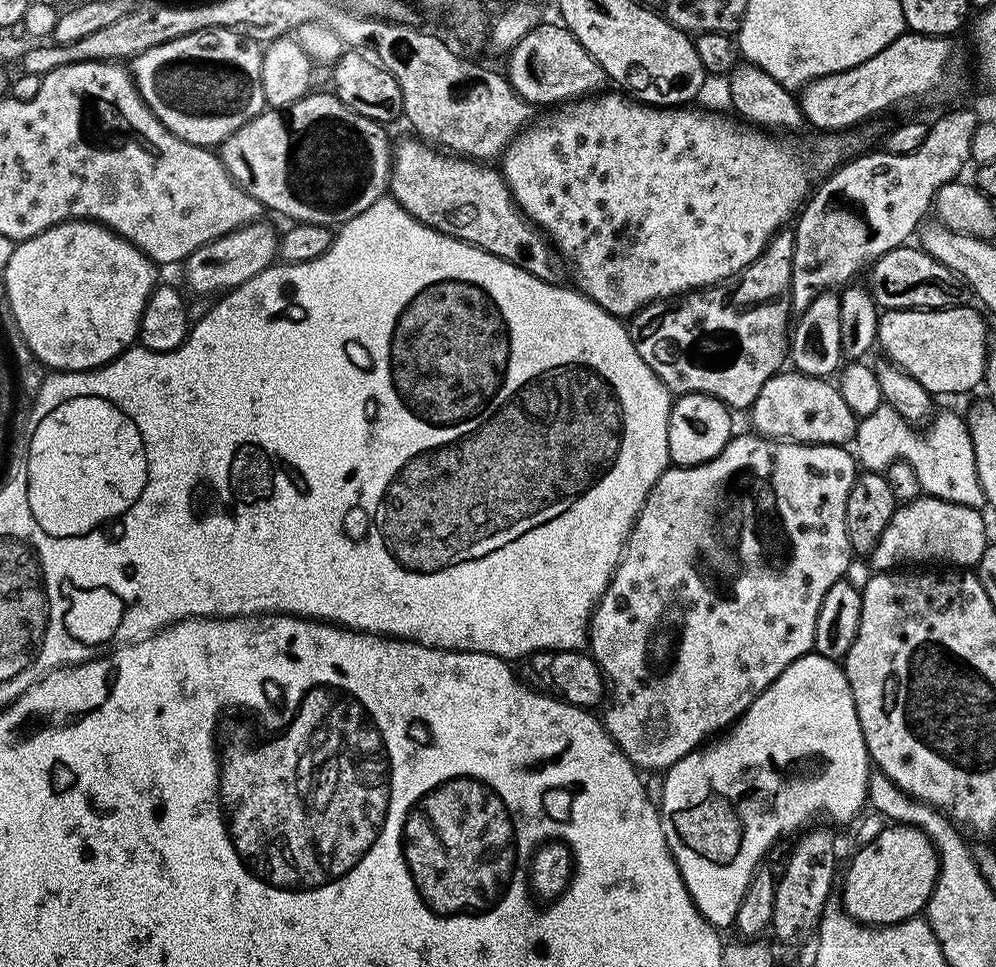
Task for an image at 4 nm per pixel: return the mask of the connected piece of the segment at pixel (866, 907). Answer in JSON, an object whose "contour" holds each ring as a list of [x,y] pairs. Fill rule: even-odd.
{"contour":[[[889,823],[889,828],[884,828],[865,848],[856,852],[848,873],[843,873],[844,896],[842,903],[845,912],[859,924],[869,926],[887,926],[902,924],[905,920],[919,917],[925,911],[927,902],[935,890],[937,881],[941,879],[941,859],[938,849],[932,844],[928,834],[911,823]]]}

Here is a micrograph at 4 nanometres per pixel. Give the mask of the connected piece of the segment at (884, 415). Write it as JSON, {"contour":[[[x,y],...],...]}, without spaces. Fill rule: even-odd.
{"contour":[[[887,404],[868,416],[861,417],[854,437],[854,452],[859,465],[865,471],[883,473],[899,460],[907,460],[908,465],[918,474],[921,489],[927,495],[951,503],[973,503],[974,461],[972,459],[972,436],[968,432],[965,417],[956,412],[937,411],[927,425],[924,440],[915,436],[904,418]]]}

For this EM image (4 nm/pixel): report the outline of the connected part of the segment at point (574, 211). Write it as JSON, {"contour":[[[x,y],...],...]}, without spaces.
{"contour":[[[603,92],[561,103],[555,110],[549,111],[552,112],[549,116],[529,123],[505,149],[502,155],[502,175],[520,211],[546,234],[556,251],[570,265],[574,280],[576,276],[575,287],[610,316],[617,318],[631,318],[647,304],[668,302],[681,294],[704,290],[700,288],[708,288],[719,280],[731,281],[739,277],[744,269],[749,268],[763,254],[773,236],[787,225],[784,223],[788,219],[789,223],[797,215],[813,187],[812,171],[820,172],[819,174],[831,173],[842,160],[840,144],[836,141],[839,139],[832,134],[821,135],[824,136],[821,140],[814,141],[809,148],[800,149],[798,145],[787,144],[776,136],[767,136],[763,127],[741,122],[731,115],[728,117],[719,116],[716,112],[691,112],[693,109],[688,106],[649,106],[624,94],[619,96],[616,92]]]}

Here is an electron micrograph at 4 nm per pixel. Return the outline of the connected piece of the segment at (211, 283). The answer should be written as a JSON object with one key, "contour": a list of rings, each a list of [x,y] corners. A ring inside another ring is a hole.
{"contour":[[[264,223],[244,224],[190,253],[182,264],[189,290],[200,296],[208,296],[211,292],[223,294],[242,286],[242,282],[254,278],[254,274],[271,268],[278,256],[278,232]]]}

